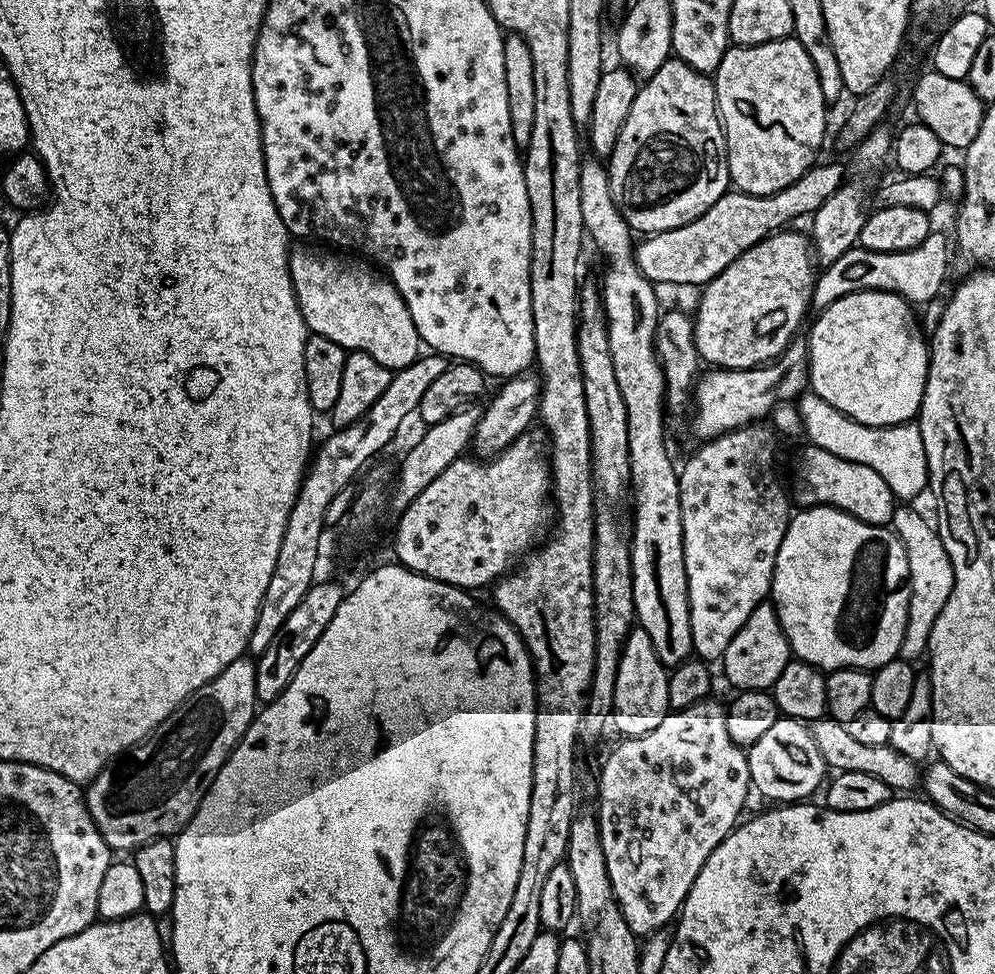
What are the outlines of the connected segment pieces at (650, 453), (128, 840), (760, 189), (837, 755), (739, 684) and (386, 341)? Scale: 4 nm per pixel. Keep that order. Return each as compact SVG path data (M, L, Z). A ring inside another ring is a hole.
M591 159L581 163L578 198L582 198L582 218L587 239L596 240L608 263L604 288L602 284L602 299L610 338L610 358L614 358L618 390L622 390L622 398L626 402L634 496L636 492L636 521L630 524L634 606L639 627L650 634L650 642L654 642L658 658L665 668L671 670L689 659L693 651L684 565L680 478L677 465L672 465L668 457L668 444L664 441L666 377L656 350L656 330L660 326L662 311L652 281L644 277L636 265L634 233L626 218L622 218L614 202L614 194L610 194L608 169L599 159Z
M247 655L239 656L226 666L226 670L222 670L222 674L206 682L206 686L194 690L194 694L181 702L145 740L131 749L119 761L121 764L117 772L115 763L105 764L104 769L87 785L86 799L90 814L109 848L128 854L160 836L172 838L181 832L192 821L212 780L252 725L257 711L256 660Z
M771 40L758 46L729 47L716 67L716 110L724 125L724 143L728 146L728 179L737 192L769 196L802 178L817 163L816 155L824 144L824 131L828 128L826 101L822 98L822 86L818 86L818 74L810 54L802 50L795 40Z
M827 714L821 720L811 721L810 727L814 742L818 745L818 752L822 754L825 765L833 773L859 770L861 774L874 774L874 778L882 778L882 782L886 782L886 786L890 786L893 793L896 794L911 793L908 791L915 784L917 787L921 783L922 772L918 767L917 761L906 758L906 754L894 750L891 744L865 746L862 742L857 742L848 733L848 726L846 724L839 724L837 720L833 720Z
M765 602L758 605L750 618L746 618L746 626L742 626L742 630L734 634L734 642L726 646L722 667L725 678L736 690L768 690L778 678L778 674L782 674L789 659L788 639L776 616L775 607Z
M300 242L297 245L297 248L295 245L288 253L288 269L292 289L302 310L302 318L308 323L309 333L330 338L330 342L338 342L338 346L346 350L370 354L374 362L382 362L382 366L393 370L413 364L416 357L421 355L422 341L402 294L393 286L387 275L381 274L363 259L353 258L312 242Z

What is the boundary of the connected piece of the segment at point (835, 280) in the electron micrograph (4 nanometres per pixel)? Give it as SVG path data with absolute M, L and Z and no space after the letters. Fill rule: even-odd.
M936 230L929 231L928 237L924 239L917 248L911 248L905 252L879 252L878 250L870 250L869 248L854 247L850 250L846 250L846 254L842 254L842 258L837 258L834 262L830 262L824 269L824 273L821 271L816 277L816 284L812 287L812 303L811 307L816 310L828 310L831 309L831 306L834 302L838 302L838 298L843 296L849 296L851 292L863 292L865 290L875 290L878 292L893 292L899 296L904 297L908 301L909 305L916 306L916 304L924 304L927 300L932 300L940 292L940 287L944 284L944 279L948 276L948 244L950 248L950 240L943 236L942 233L936 232Z

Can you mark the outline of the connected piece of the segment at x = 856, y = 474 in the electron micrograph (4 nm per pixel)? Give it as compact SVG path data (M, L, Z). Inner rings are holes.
M805 445L800 456L800 484L792 489L799 507L831 506L842 509L859 521L885 527L893 518L896 499L886 482L870 466L847 462L821 447Z

